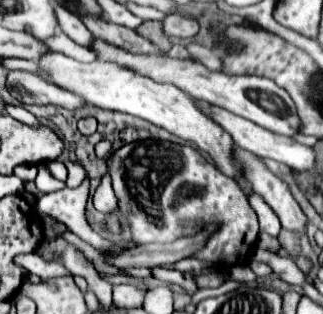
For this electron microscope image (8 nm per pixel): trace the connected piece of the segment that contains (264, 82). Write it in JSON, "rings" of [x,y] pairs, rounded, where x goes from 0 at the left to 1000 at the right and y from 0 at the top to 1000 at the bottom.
{"rings":[[[288,121],[269,146],[300,191],[313,197],[356,197],[375,210],[393,210],[399,223],[424,223],[424,236],[449,236],[474,248],[480,261],[517,261],[567,287],[604,318],[635,318],[653,331],[672,331],[721,363],[740,363],[802,401],[820,401],[827,414],[876,433],[907,433],[926,414],[926,376],[920,350],[907,338],[907,318],[882,287],[870,287],[845,255],[820,242],[789,236],[697,236],[697,229],[659,229],[635,217],[622,197],[604,191],[536,191],[517,172],[412,172],[368,146],[350,146],[313,121]]]}

